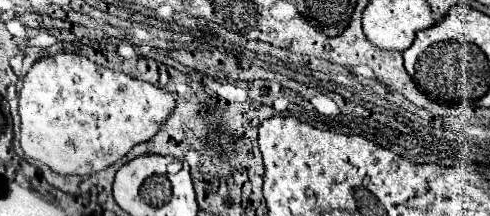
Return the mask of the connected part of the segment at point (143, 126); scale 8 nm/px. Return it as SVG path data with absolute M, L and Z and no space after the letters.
M62 52L62 54L56 54L56 56L48 56L48 58L42 58L38 60L32 70L26 74L24 78L24 86L20 90L20 118L22 118L22 130L20 130L20 144L22 144L22 150L28 158L32 160L38 160L46 166L50 166L54 172L58 174L94 174L98 170L104 170L108 168L110 164L114 164L116 160L120 160L132 146L140 144L140 142L148 142L162 126L162 120L170 116L172 108L174 108L174 100L176 96L170 94L170 92L164 92L148 82L142 82L138 78L132 78L128 74L120 74L120 72L114 72L114 70L108 70L108 68L102 68L102 66L96 66L94 62L90 62L88 58L84 56L78 56L78 54L70 54L70 52Z

